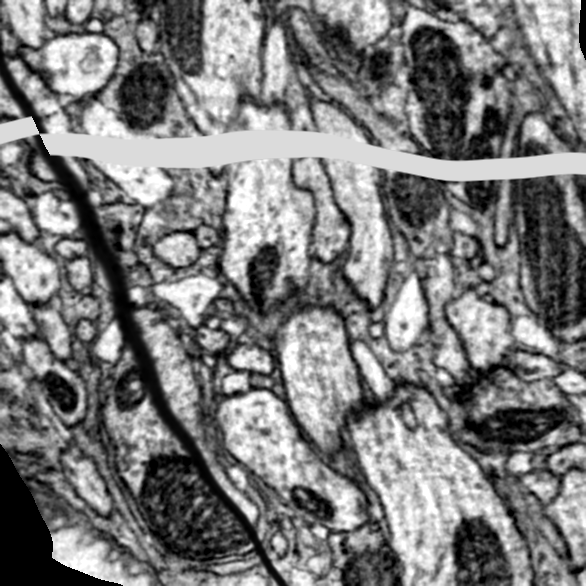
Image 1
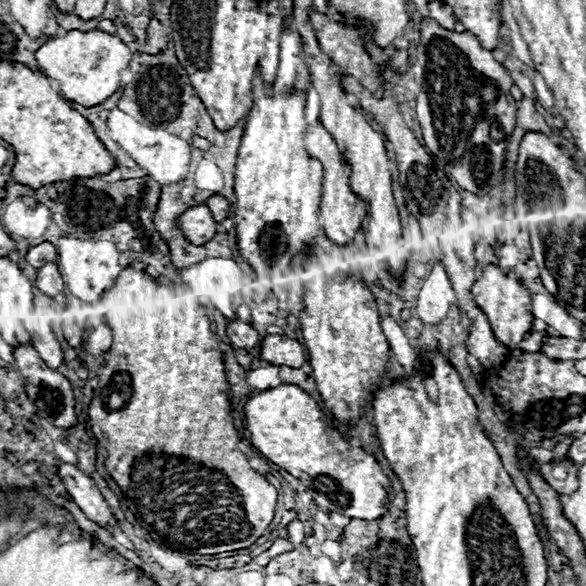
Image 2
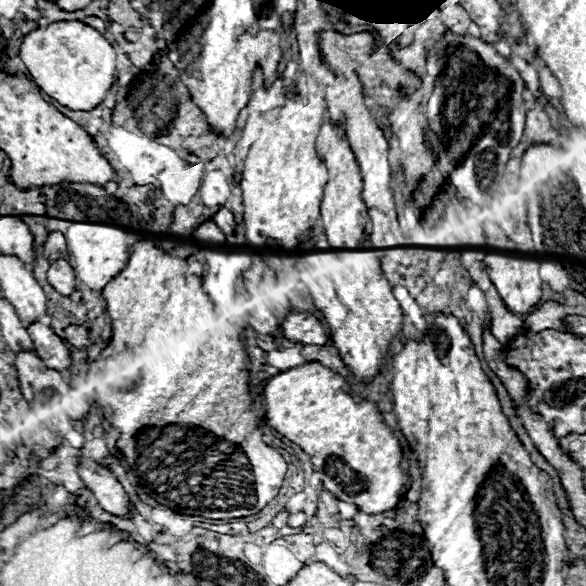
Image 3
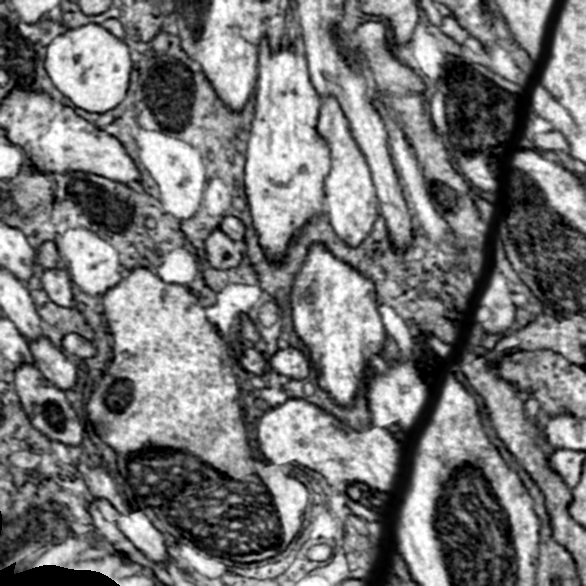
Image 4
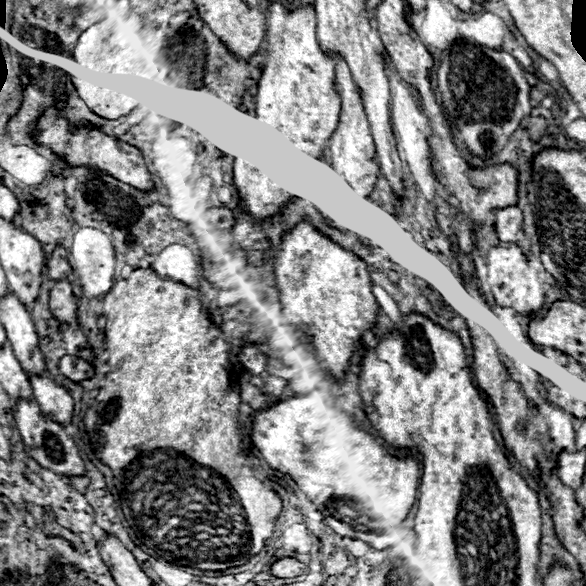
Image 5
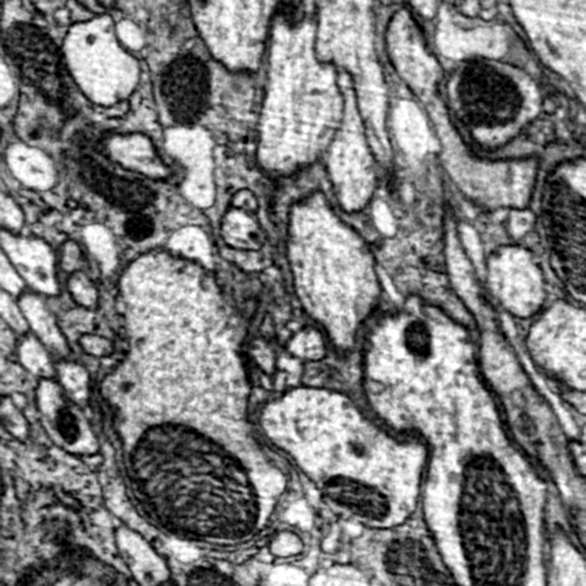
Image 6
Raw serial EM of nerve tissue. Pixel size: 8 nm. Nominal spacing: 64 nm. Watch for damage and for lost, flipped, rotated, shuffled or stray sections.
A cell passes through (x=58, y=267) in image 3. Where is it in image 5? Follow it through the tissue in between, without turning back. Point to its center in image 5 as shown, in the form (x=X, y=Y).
(x=62, y=300)

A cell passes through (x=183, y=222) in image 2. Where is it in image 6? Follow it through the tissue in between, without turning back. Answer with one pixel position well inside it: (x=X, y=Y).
(x=240, y=230)

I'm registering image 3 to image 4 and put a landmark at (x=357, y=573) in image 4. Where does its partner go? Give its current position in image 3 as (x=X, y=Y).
(x=326, y=553)

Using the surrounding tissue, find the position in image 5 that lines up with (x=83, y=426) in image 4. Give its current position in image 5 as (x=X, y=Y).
(x=77, y=450)

